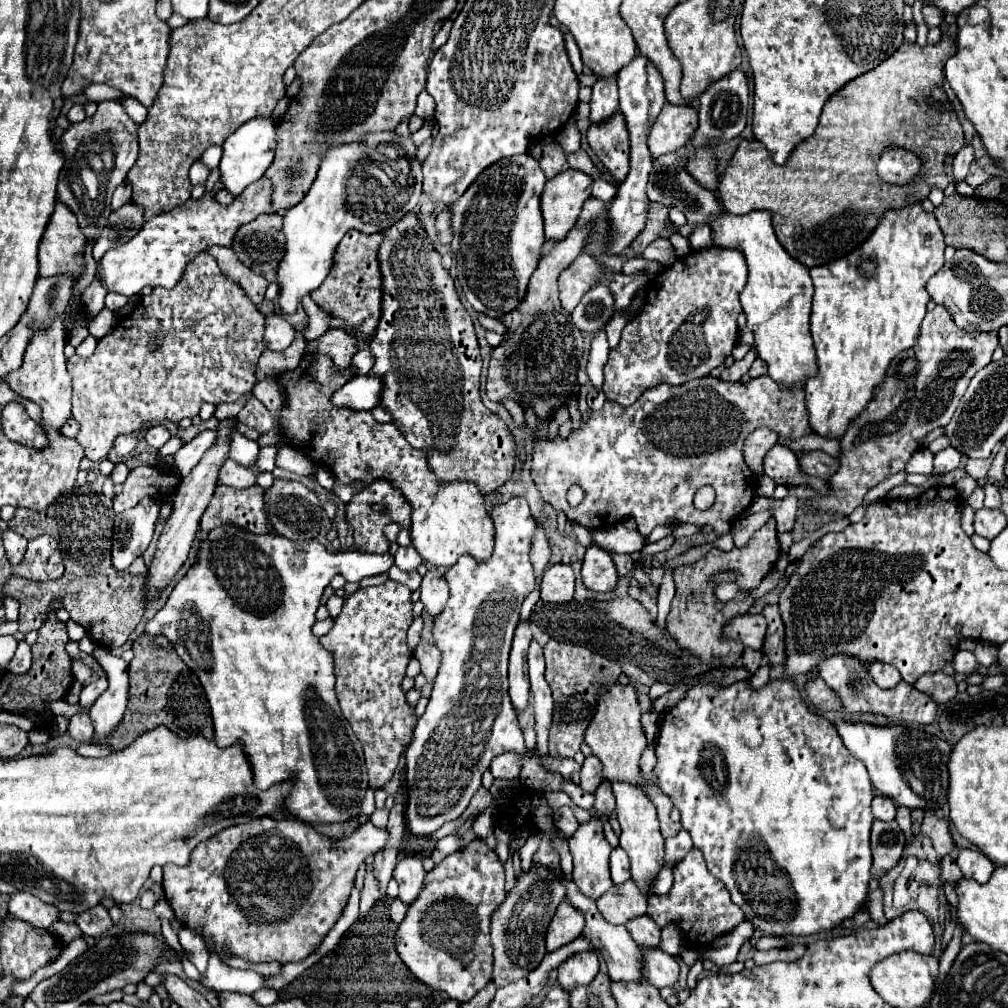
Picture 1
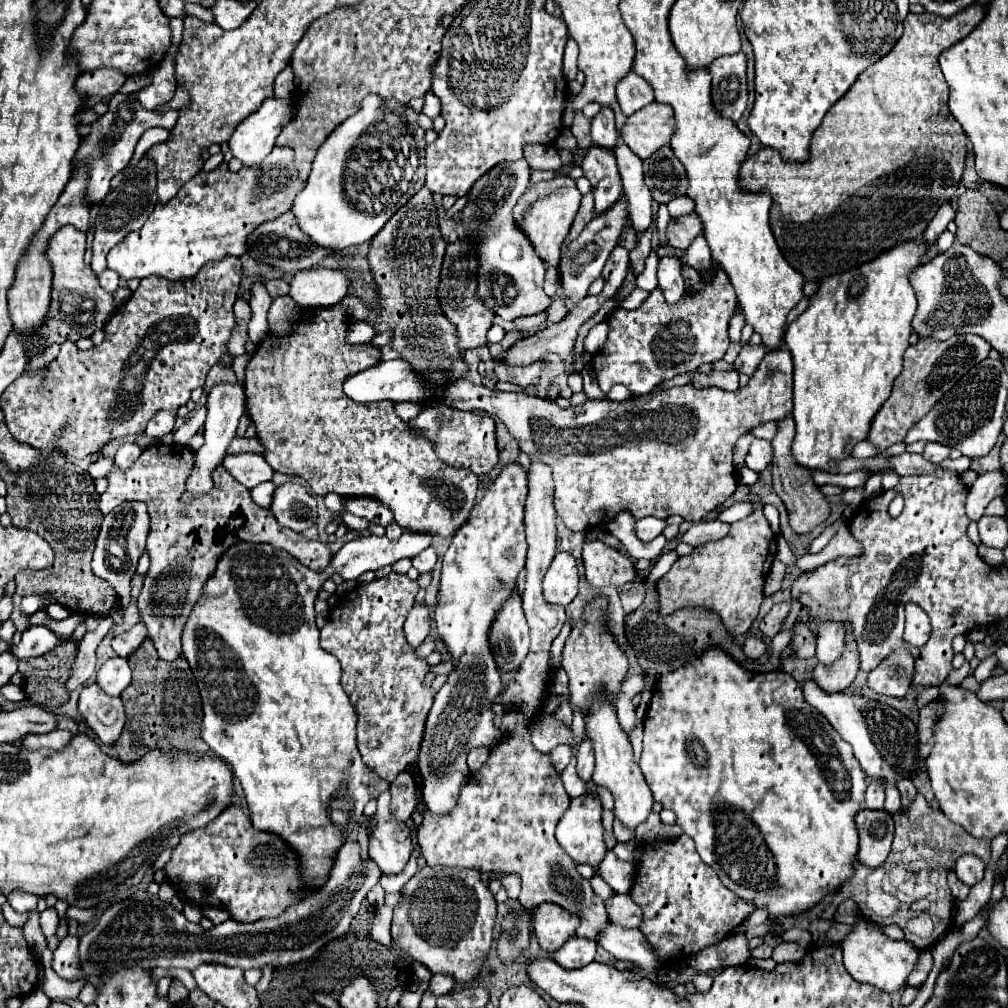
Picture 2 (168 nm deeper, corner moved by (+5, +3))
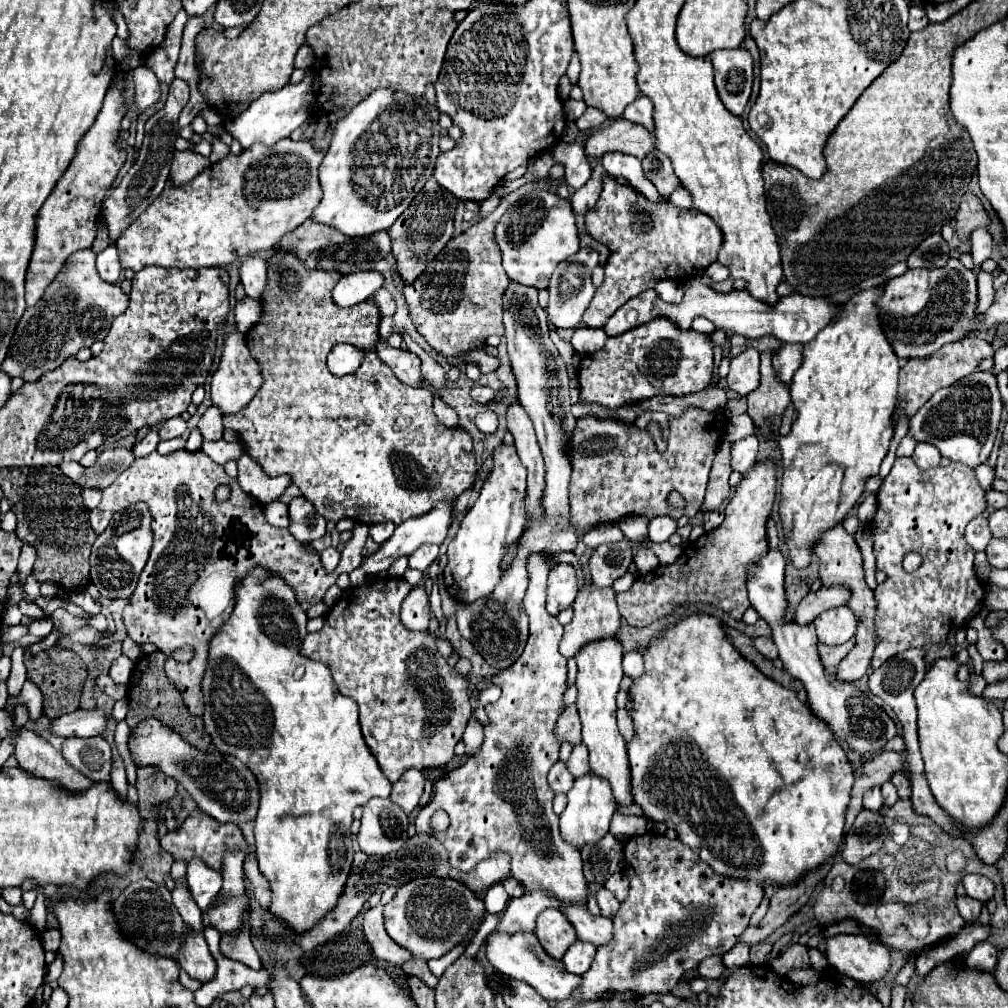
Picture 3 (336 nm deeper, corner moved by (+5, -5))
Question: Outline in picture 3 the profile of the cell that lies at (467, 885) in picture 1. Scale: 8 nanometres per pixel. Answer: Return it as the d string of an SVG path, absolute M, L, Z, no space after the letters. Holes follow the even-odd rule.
M416 878L402 884L394 898L384 906L384 926L388 936L414 956L424 960L442 958L468 932L474 916L482 914L484 902L474 896L464 884L450 878Z

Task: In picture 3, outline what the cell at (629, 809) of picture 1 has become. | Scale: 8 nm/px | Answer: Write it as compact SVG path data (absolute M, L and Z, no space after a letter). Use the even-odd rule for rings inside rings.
M602 638L582 646L576 652L578 674L578 712L582 720L582 742L590 750L590 770L602 778L606 778L614 790L614 798L620 806L630 806L630 766L626 754L626 742L616 726L616 694L620 688L622 672L622 642L618 638Z

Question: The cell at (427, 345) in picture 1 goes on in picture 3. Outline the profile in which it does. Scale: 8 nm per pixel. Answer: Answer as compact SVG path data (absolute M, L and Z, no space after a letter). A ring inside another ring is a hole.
M430 178L420 194L412 200L408 210L400 214L400 218L390 226L390 236L392 236L392 254L398 262L398 272L404 280L404 284L414 282L426 264L446 246L446 242L454 234L454 216L456 216L456 206L458 200L454 194L448 194L448 190L436 186L434 178Z

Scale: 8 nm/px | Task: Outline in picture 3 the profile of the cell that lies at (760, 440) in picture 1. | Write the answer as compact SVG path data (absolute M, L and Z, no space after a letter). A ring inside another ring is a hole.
M722 442L716 450L714 464L710 470L710 480L706 488L706 498L704 498L704 510L718 510L718 506L730 496L730 484L728 476L732 472L730 468L730 442Z

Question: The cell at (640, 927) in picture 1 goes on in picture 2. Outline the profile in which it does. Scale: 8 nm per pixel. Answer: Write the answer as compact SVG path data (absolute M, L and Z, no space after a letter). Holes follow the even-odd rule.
M616 894L606 902L606 910L610 916L610 922L616 922L620 926L632 926L638 928L642 922L642 910L632 902L628 894Z

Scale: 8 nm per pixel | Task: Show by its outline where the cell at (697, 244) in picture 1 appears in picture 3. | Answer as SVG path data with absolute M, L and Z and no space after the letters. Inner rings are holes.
M678 186L678 188L670 194L668 200L670 200L672 204L680 206L680 208L692 208L692 196L690 196L682 186Z

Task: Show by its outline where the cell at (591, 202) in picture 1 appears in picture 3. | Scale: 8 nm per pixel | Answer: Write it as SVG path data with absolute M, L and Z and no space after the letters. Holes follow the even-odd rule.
M562 142L562 144L556 146L552 158L566 166L566 184L568 186L578 190L578 188L582 188L588 182L592 166L588 164L580 144L566 144L566 142Z

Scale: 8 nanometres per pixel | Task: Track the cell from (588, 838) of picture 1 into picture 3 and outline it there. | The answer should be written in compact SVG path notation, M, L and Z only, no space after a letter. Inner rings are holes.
M588 772L584 778L576 778L572 790L568 790L568 806L560 816L560 832L566 842L570 842L576 848L582 848L584 844L596 844L610 826L610 820L616 810L616 800L612 794L612 788L608 786L606 778L596 778L596 774Z

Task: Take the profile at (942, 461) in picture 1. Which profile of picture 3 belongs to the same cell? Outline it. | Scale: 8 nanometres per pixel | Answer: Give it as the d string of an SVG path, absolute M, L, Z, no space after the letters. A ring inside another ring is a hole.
M918 442L916 448L914 448L914 454L912 454L912 460L916 462L918 468L926 470L926 468L934 468L938 466L940 462L940 452L936 450L936 446L928 444L928 442Z

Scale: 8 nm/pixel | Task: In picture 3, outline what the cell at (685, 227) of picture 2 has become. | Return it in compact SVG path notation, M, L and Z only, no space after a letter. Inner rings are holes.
M612 176L604 180L602 194L596 206L586 214L584 228L594 240L602 242L610 250L604 282L596 288L596 294L582 316L584 324L590 328L604 328L608 318L620 306L640 292L654 288L660 280L678 278L680 282L688 276L696 276L700 270L706 270L718 260L722 242L716 222L706 214L700 214L700 210L680 210L678 206L672 206L668 198L648 202L644 194L632 186L618 184Z

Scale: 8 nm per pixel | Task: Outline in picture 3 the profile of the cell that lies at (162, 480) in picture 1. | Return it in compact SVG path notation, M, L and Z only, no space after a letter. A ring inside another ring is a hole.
M176 450L166 456L152 452L138 458L114 480L114 484L104 488L102 502L90 512L92 530L102 534L114 512L138 502L144 502L150 508L154 546L138 586L122 612L122 620L128 636L136 644L152 642L166 654L164 672L180 690L188 712L198 718L204 714L200 682L208 666L208 642L230 618L232 606L236 604L236 586L248 576L248 570L262 566L280 576L294 588L300 606L308 610L322 602L324 592L342 572L352 572L360 566L362 548L368 538L368 526L356 524L352 528L354 536L342 550L338 568L328 574L320 564L318 552L304 552L302 544L296 542L286 528L268 524L260 502L248 496L236 478L230 478L224 468L202 450ZM222 484L230 486L230 498L226 502L216 502L214 492ZM184 644L194 646L196 654L188 664L178 664L170 654Z

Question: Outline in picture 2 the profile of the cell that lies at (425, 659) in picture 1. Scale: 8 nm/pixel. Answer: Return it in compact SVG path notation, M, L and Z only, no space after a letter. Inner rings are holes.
M414 604L404 624L404 634L406 634L408 644L412 648L418 648L428 636L428 632L430 632L430 610L426 604L424 606Z

